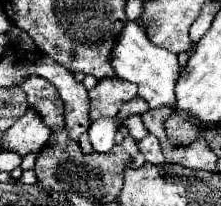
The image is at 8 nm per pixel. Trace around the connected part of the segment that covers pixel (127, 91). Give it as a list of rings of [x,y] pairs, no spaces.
[[[104,78],[88,92],[90,94],[90,118],[98,120],[102,116],[114,116],[136,96],[136,84],[124,82],[120,78]]]

